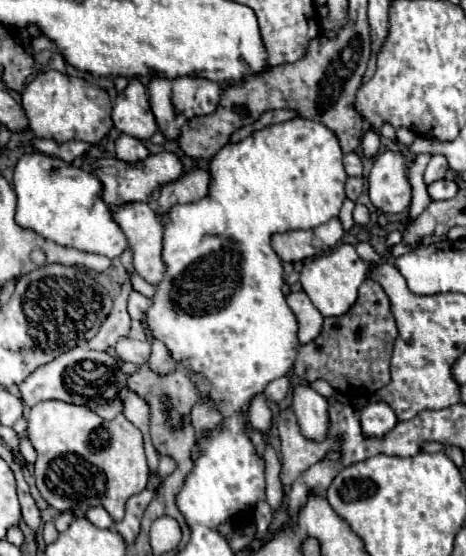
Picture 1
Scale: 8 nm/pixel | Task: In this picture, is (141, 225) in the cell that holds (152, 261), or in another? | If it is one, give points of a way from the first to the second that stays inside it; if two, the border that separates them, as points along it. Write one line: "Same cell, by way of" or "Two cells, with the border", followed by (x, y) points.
Same cell, by way of (143, 244)

